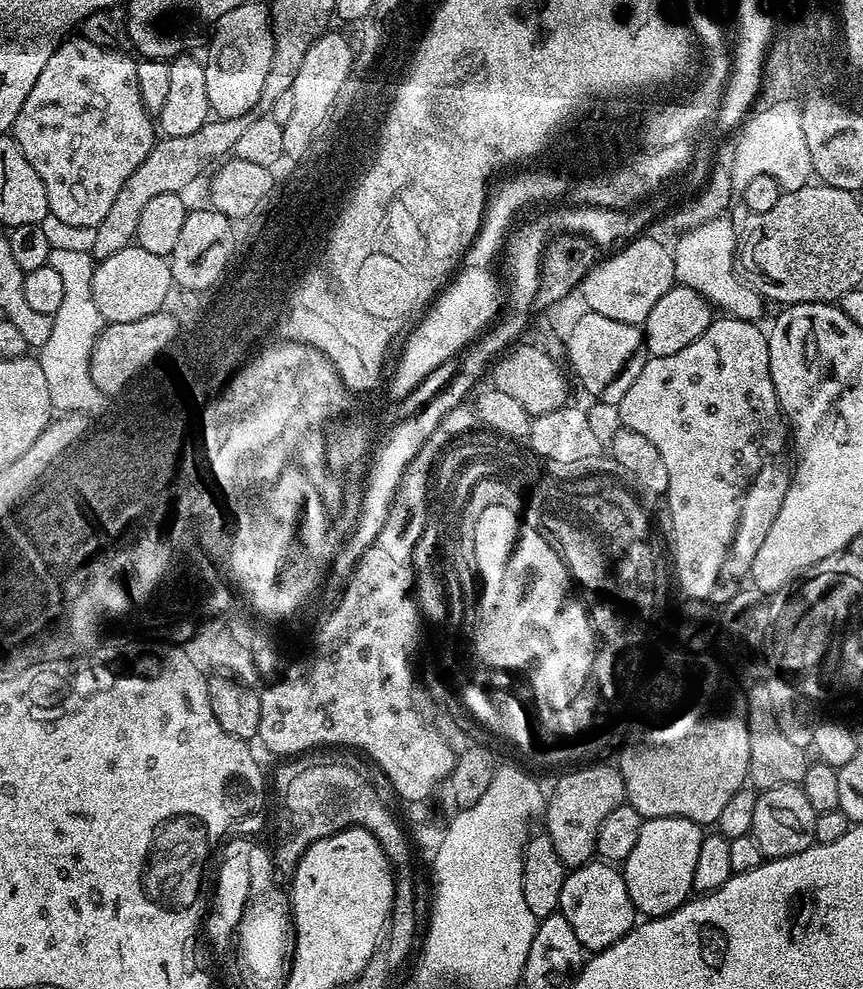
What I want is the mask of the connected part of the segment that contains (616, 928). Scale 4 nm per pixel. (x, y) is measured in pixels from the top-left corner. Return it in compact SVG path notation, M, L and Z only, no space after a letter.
M599 858L571 869L565 875L558 910L566 922L570 922L578 942L582 942L588 954L606 950L638 923L638 913L634 902L630 902L630 890L626 890L623 871Z

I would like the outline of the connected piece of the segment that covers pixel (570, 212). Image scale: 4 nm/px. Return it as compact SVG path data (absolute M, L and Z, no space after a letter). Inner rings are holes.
M655 194L636 204L631 210L560 206L555 209L557 212L544 213L537 220L528 220L522 226L520 224L511 233L502 255L505 261L508 259L506 311L468 345L471 357L466 359L467 371L483 373L523 337L520 335L525 334L528 325L524 323L524 308L528 308L528 300L532 300L532 292L536 292L536 276L532 276L532 272L536 272L537 269L536 258L545 251L545 240L549 233L548 224L556 224L556 228L580 228L577 237L590 242L592 237L596 236L592 241L593 245L608 248L604 250L612 250L627 241L637 239L650 225L665 215L669 208L670 203L668 204L664 194Z

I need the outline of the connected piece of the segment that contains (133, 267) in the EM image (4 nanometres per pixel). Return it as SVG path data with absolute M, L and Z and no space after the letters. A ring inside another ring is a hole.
M139 246L118 250L118 254L110 254L110 258L99 261L92 269L94 302L102 318L110 324L134 322L138 318L146 318L146 314L161 311L173 287L169 261Z

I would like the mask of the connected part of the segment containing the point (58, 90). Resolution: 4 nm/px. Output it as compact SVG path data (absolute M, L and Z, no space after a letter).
M83 38L72 39L64 39L54 50L54 54L50 54L50 59L42 69L42 74L38 74L38 82L34 82L30 94L26 94L26 102L22 102L22 110L18 110L18 118L14 118L10 134L16 139L18 146L22 146L22 154L26 154L26 159L30 161L30 166L34 166L38 178L42 178L42 186L46 186L46 202L49 213L52 213L59 221L66 222L67 225L96 229L102 222L102 218L106 218L110 206L114 203L114 197L117 196L118 190L122 190L126 178L130 178L130 174L134 174L134 170L138 170L138 166L142 166L146 154L150 154L150 150L156 145L158 128L153 117L148 115L146 106L142 102L142 94L138 90L136 60L133 57L128 57L124 50L94 46L94 42Z

